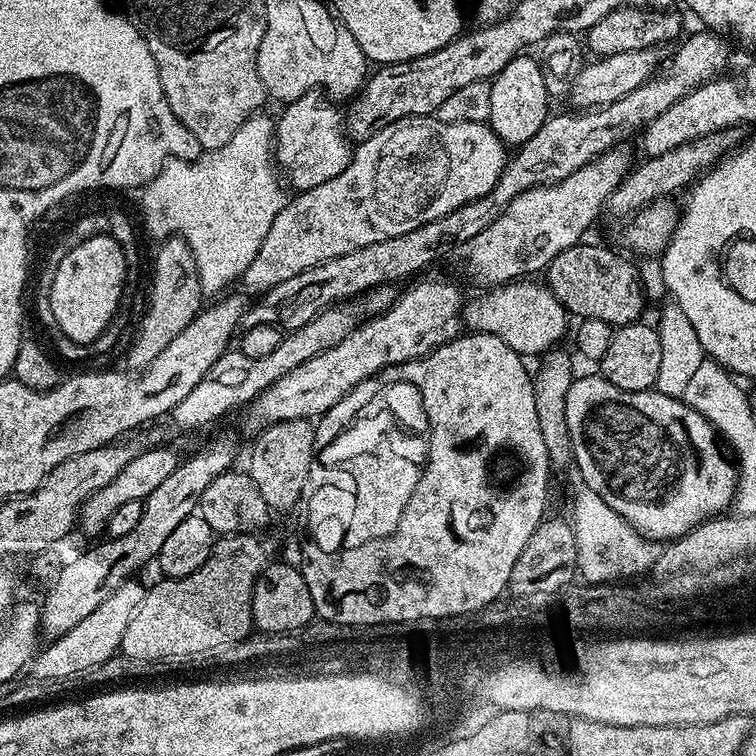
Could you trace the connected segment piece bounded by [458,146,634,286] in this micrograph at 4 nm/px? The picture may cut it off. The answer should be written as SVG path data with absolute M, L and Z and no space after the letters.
M624 146L606 150L597 160L574 170L570 178L557 184L543 184L518 194L498 216L468 244L459 245L460 268L480 286L500 286L517 278L528 278L531 272L543 273L551 260L562 250L581 243L584 231L599 218L610 194L633 167Z

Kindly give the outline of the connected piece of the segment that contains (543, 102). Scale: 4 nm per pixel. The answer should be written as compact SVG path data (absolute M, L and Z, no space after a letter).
M521 54L506 62L497 76L493 76L490 90L490 118L488 127L498 134L500 141L506 146L525 144L548 121L550 97L546 90L546 78L540 69L539 59Z

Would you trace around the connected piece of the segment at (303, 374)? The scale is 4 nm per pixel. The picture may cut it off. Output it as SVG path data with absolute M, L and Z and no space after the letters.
M419 280L413 288L401 291L383 314L361 322L338 346L330 346L330 350L302 362L302 366L294 366L290 374L282 374L278 382L262 390L246 408L252 434L259 434L278 422L319 418L334 402L350 394L358 382L379 377L382 369L395 364L419 360L436 345L461 335L466 296L460 293L459 286L448 280Z

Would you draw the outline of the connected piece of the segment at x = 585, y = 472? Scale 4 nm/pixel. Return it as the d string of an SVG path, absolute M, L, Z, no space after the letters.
M593 374L593 376L577 375L573 379L565 400L566 425L569 426L574 459L576 459L578 470L582 472L582 477L585 479L586 485L590 486L591 490L594 490L595 494L598 494L598 497L602 498L607 506L612 507L642 537L647 538L649 541L674 542L705 520L719 517L727 509L724 507L727 504L729 507L729 504L735 499L738 479L737 465L733 463L729 453L724 448L725 453L720 449L722 444L718 439L716 429L698 411L685 404L683 399L668 397L666 394L655 390L647 392L620 392L618 386L611 384L604 376Z

